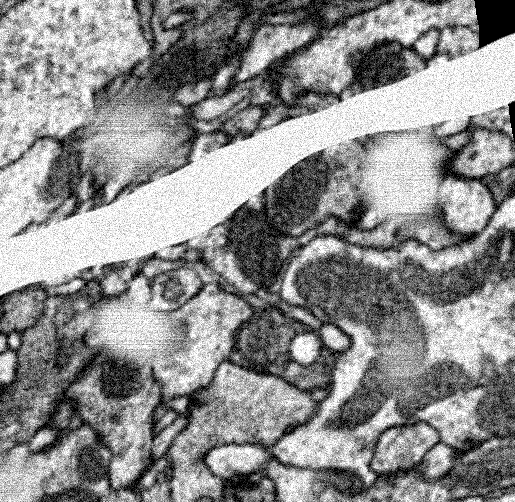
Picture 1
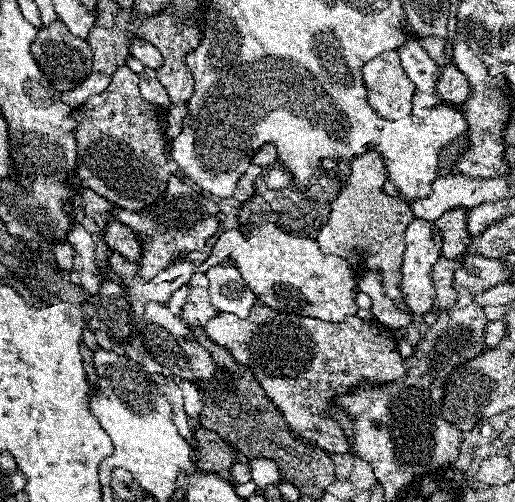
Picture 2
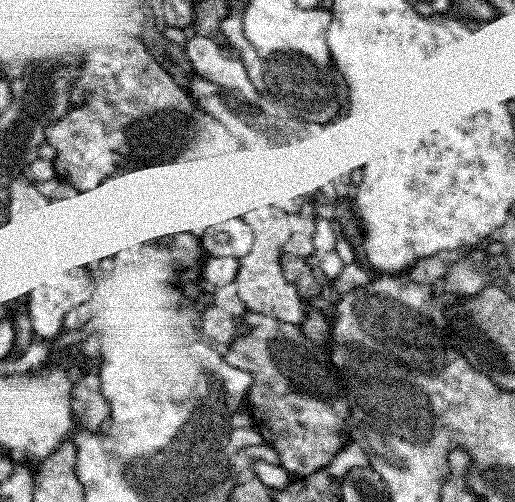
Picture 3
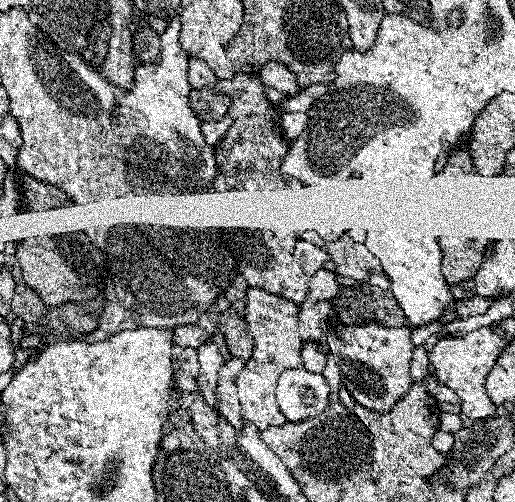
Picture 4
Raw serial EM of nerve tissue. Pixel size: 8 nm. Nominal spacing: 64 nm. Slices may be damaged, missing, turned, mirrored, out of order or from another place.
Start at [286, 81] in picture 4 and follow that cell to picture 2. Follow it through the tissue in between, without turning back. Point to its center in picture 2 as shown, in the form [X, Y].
[147, 54]

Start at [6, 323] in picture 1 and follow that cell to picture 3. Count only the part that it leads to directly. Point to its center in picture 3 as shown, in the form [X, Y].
[207, 14]

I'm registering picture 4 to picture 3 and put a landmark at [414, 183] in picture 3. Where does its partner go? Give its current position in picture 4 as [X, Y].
[107, 411]

